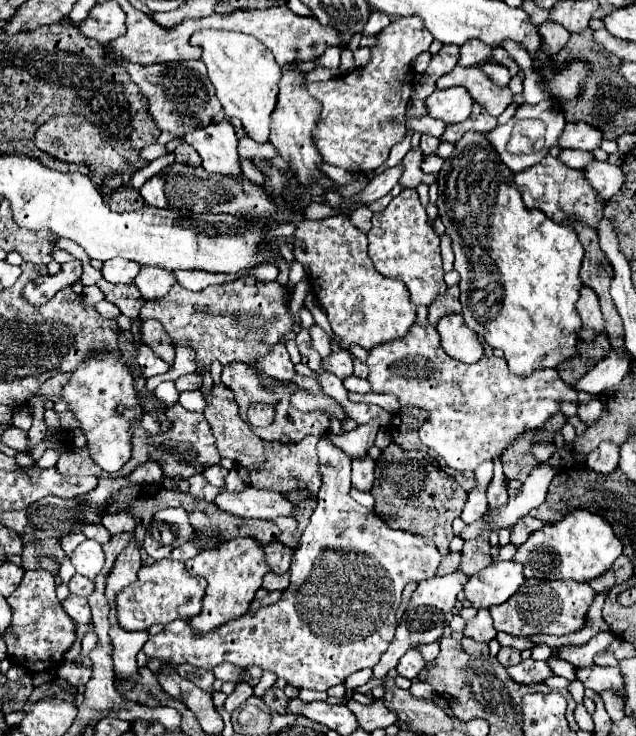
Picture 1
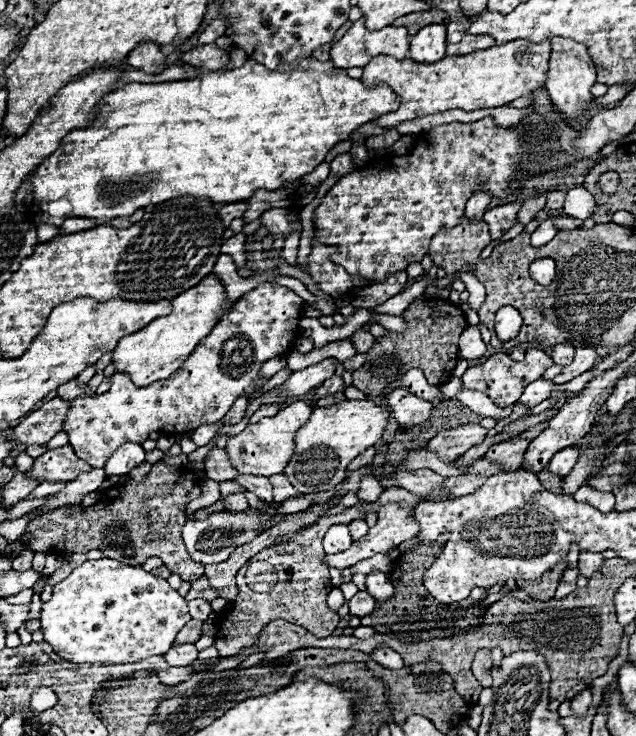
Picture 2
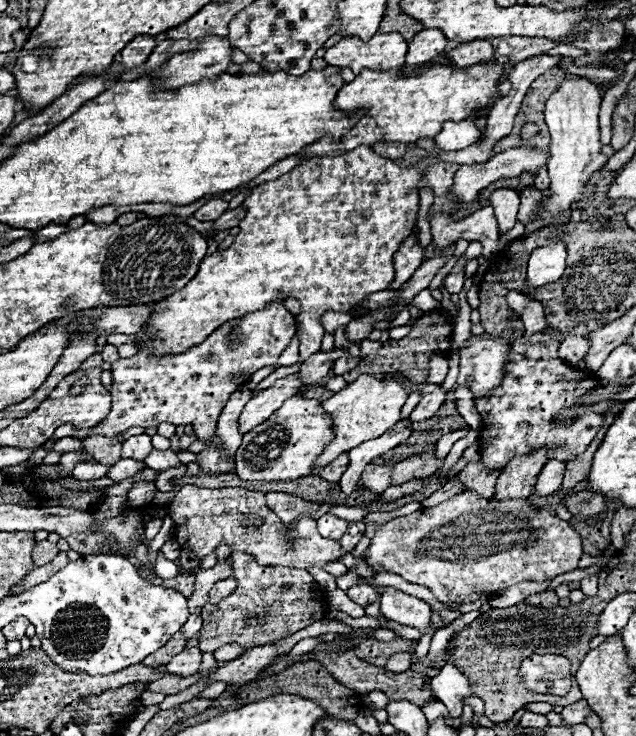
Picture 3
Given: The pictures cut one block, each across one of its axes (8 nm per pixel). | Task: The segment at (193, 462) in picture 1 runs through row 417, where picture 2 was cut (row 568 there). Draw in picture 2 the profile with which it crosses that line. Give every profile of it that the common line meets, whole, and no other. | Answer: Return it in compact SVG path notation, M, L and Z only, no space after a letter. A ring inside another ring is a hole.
M156 462L152 464L152 470L146 478L142 478L140 482L128 480L124 484L116 484L104 490L98 502L86 508L84 512L68 514L64 510L54 510L42 514L40 518L34 518L26 528L26 532L30 532L34 540L32 544L26 544L26 548L32 552L60 554L64 558L72 552L102 550L106 556L122 560L122 564L130 566L140 566L150 556L158 556L164 560L164 566L170 572L182 576L182 580L186 582L194 582L198 580L198 576L204 574L204 566L194 564L194 560L190 560L180 538L180 526L186 522L184 494L192 490L192 486L196 486L192 472ZM180 472L182 476L178 476ZM158 526L162 526L168 534L146 542L146 536Z

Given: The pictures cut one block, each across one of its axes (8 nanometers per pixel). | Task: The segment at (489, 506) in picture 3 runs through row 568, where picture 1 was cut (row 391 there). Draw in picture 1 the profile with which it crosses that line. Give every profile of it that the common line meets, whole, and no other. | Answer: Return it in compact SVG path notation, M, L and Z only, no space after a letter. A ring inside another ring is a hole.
M412 324L406 338L374 346L368 352L368 380L374 392L394 394L400 406L410 404L428 412L428 420L420 428L420 440L456 472L476 470L478 464L500 456L522 430L538 430L546 418L560 410L558 400L578 402L578 394L560 380L554 368L518 376L508 370L506 358L496 358L490 348L474 364L458 362L440 348L434 326Z

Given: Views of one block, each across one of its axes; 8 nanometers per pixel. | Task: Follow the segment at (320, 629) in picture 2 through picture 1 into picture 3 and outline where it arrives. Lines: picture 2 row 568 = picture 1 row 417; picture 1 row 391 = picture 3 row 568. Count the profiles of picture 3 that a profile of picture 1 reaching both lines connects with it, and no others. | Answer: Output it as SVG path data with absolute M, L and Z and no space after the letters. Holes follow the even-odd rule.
M232 552L232 572L238 580L236 590L222 598L218 604L206 602L200 616L204 620L204 626L200 630L200 642L198 648L202 652L216 652L222 644L240 644L240 646L262 646L272 644L276 640L282 640L318 620L324 618L326 602L324 596L314 588L314 578L306 570L288 568L258 566L256 560L250 554L244 552ZM290 584L290 590L272 590L272 585L286 586ZM256 612L270 612L264 622L246 624L246 616Z

